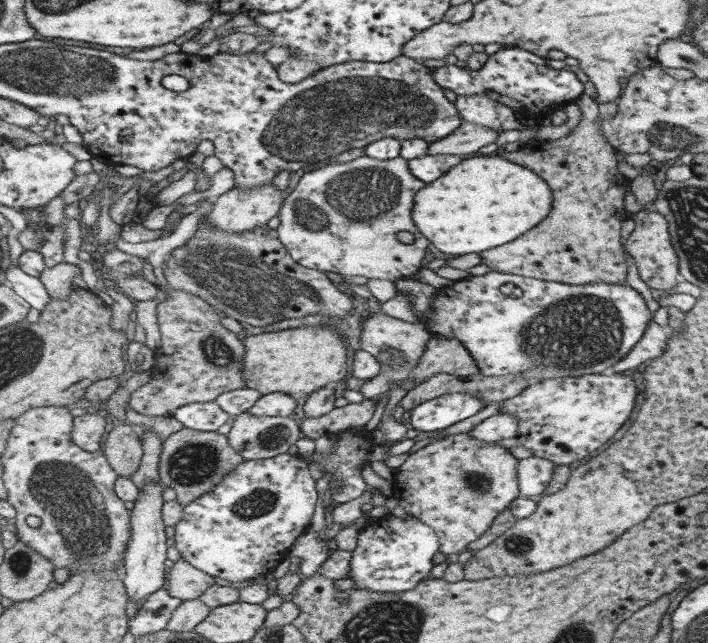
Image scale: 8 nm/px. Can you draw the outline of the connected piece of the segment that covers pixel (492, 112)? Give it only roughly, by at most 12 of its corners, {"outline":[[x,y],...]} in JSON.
{"outline":[[459,95],[467,122],[522,130],[515,111],[487,95]]}

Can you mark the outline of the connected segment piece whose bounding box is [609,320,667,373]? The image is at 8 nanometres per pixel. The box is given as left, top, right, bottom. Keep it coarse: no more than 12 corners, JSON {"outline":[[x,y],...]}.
{"outline":[[649,320],[645,332],[611,373],[661,356],[667,330]]}

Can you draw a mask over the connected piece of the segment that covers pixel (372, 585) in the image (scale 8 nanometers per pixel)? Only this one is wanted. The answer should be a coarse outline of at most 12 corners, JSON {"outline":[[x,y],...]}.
{"outline":[[409,514],[365,524],[353,589],[412,591],[431,578],[435,529]]}

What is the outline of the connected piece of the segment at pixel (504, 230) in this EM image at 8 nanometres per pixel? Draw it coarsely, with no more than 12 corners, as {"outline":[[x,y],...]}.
{"outline":[[476,154],[413,210],[441,252],[485,252],[549,216],[548,180]]}

